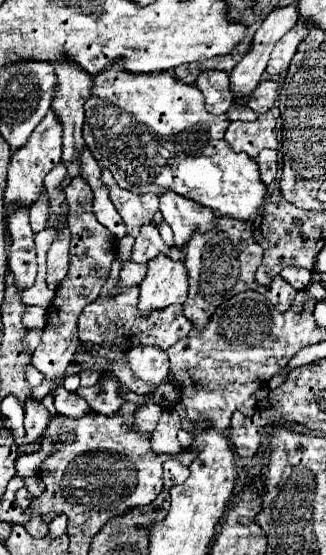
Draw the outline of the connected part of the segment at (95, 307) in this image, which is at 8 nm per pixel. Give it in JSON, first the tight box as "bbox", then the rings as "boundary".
{"bbox":[79,287,193,349],"boundary":[[[137,287],[127,289],[127,291],[119,293],[117,297],[109,297],[107,293],[101,293],[79,315],[79,339],[81,339],[81,343],[101,343],[105,347],[119,345],[121,349],[131,349],[135,345],[153,345],[153,347],[169,349],[181,337],[189,335],[193,325],[189,325],[189,319],[185,319],[181,305],[171,305],[169,309],[155,311],[149,317],[141,317],[137,311],[137,305],[135,305],[137,297],[139,297]]]}

